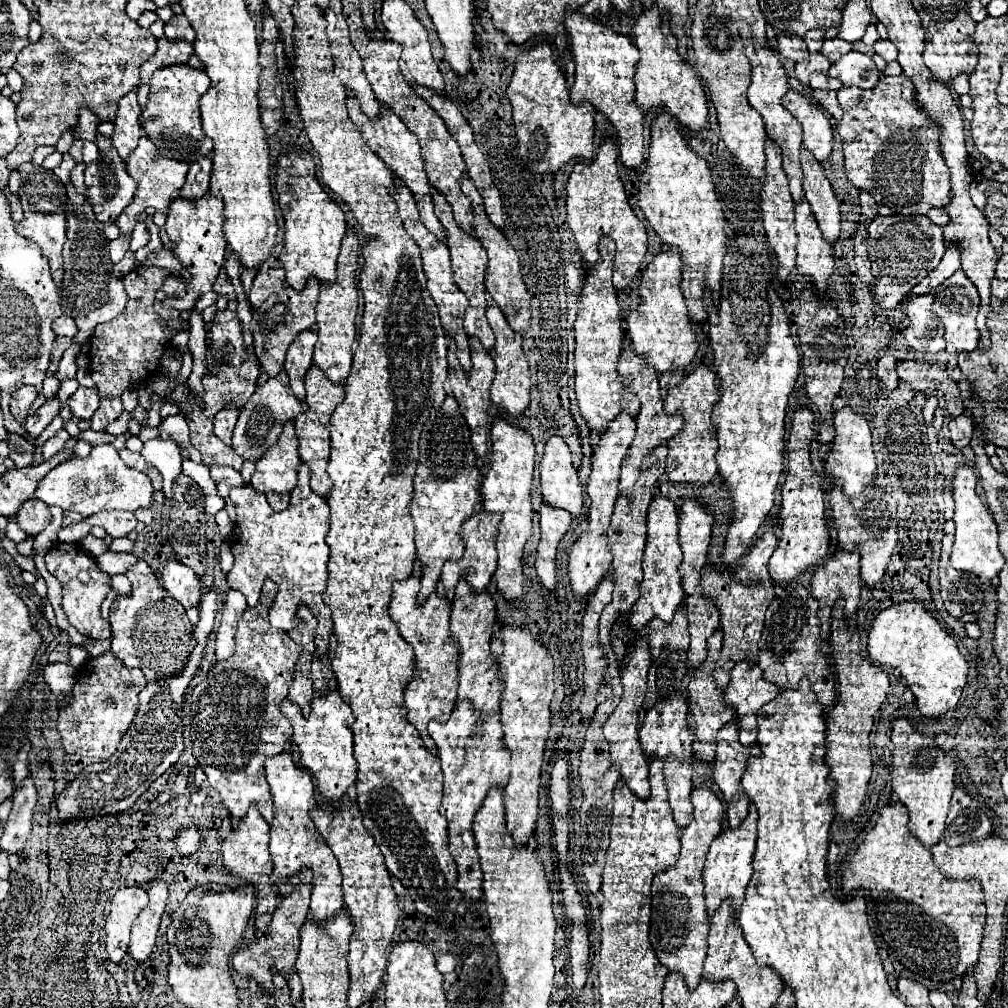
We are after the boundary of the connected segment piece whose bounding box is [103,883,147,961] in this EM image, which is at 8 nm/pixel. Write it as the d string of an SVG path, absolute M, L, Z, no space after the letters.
M143 883L141 887L123 887L117 891L117 895L111 897L109 903L105 903L109 907L109 913L103 915L103 929L107 929L107 953L111 953L111 961L129 961L129 931L131 931L131 923L137 918L137 913L141 911L141 907L147 905L147 885Z

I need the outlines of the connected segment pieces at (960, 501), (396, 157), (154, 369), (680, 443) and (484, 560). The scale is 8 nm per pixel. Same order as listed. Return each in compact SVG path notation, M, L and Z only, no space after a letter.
M961 465L953 479L953 499L955 499L953 521L957 525L957 531L955 531L955 545L953 545L953 553L951 553L951 565L957 571L967 571L967 573L975 573L977 577L995 579L1005 565L1005 557L1001 555L1001 551L997 547L997 525L995 525L991 513L987 511L987 507L977 497L975 485L977 485L975 471Z
M349 97L349 99L347 99L347 107L349 107L349 117L351 117L351 121L355 123L355 127L361 131L361 135L363 135L367 147L369 147L377 157L383 159L383 163L395 173L395 177L397 177L401 183L405 183L405 185L411 189L411 193L413 193L413 197L415 197L415 201L417 201L417 209L419 209L419 213L421 213L423 225L429 227L431 231L433 231L433 227L439 227L439 219L437 219L437 215L433 213L433 197L431 197L431 195L433 195L433 187L429 185L429 179L427 179L427 173L425 173L425 163L423 163L421 153L419 153L419 141L417 141L417 137L415 137L415 135L405 127L405 123L403 123L395 113L391 113L389 109L381 109L379 119L369 119L365 113L361 113L359 103L355 101L355 97Z
M137 265L133 271L129 271L123 277L125 289L129 295L125 311L119 317L115 317L113 321L95 327L93 341L91 341L89 373L91 373L93 383L99 389L101 405L89 421L93 431L105 431L107 425L121 415L121 411L123 411L121 393L127 387L159 373L159 361L165 351L167 339L163 337L163 331L161 331L163 323L161 323L159 315L153 313L153 301L155 301L155 293L163 285L165 275L167 275L167 271L161 267Z
M700 366L693 373L689 373L677 387L669 389L665 399L665 413L681 413L683 415L683 431L669 441L669 455L667 455L667 477L673 483L697 483L707 485L717 475L717 441L715 441L715 427L711 421L711 411L715 401L719 399L719 391L715 387L716 372L711 368Z
M481 513L469 517L461 527L461 539L465 543L463 553L463 577L471 585L473 593L487 589L495 567L497 567L497 549L493 537L497 533L499 515Z

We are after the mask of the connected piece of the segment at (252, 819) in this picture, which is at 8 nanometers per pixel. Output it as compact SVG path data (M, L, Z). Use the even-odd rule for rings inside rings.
M251 805L251 809L247 811L247 815L243 817L243 821L237 823L237 827L229 833L229 837L225 839L225 869L237 877L247 881L249 885L257 887L263 881L269 881L271 869L273 869L273 861L269 855L269 825L263 821L263 817L259 817L259 811L255 809L255 805Z

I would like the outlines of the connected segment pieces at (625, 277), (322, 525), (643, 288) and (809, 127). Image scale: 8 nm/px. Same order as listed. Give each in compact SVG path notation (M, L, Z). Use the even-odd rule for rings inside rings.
M605 141L599 153L589 163L577 163L567 181L567 223L575 235L581 259L587 269L597 263L597 245L601 237L611 237L617 243L617 257L613 265L613 287L625 291L633 281L635 273L641 269L643 255L647 251L647 233L643 223L637 219L623 183L617 175L617 147L613 141Z
M299 465L299 483L291 491L291 505L285 511L273 511L263 493L255 493L251 485L235 487L229 493L229 499L237 513L237 525L233 529L231 551L235 557L233 569L227 573L227 583L231 589L241 591L247 597L247 605L253 607L259 599L261 585L265 579L271 579L277 585L275 601L269 609L269 621L275 629L291 631L299 627L301 619L297 617L299 605L307 605L317 619L315 645L317 657L327 653L331 637L331 609L323 603L323 589L327 585L327 559L329 549L325 543L325 533L329 529L329 505L323 497L315 495L309 487L309 467Z
M677 249L659 253L643 271L639 283L639 307L627 317L627 333L635 353L645 359L647 367L653 367L659 375L665 371L685 369L697 353L697 339L691 329L687 305L679 291L681 259Z
M793 89L783 97L783 107L787 107L789 113L801 123L803 145L813 153L819 163L827 161L833 151L833 131L825 113Z

